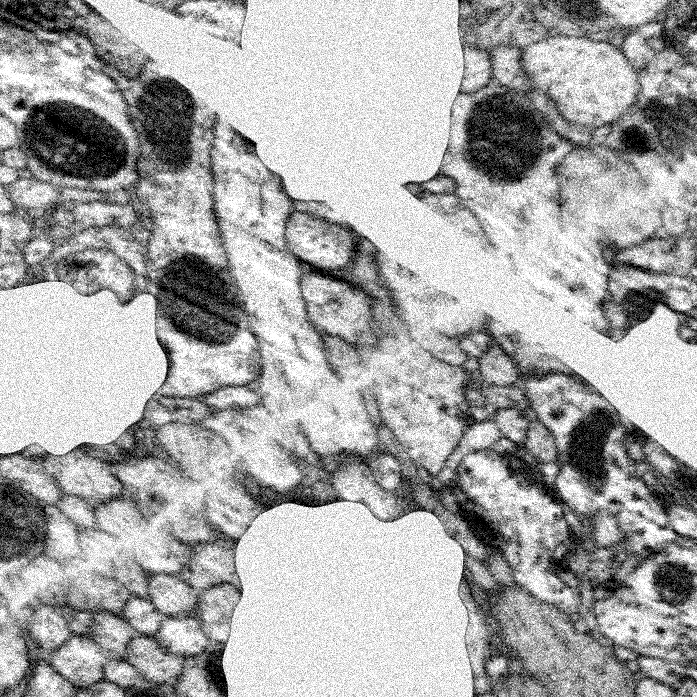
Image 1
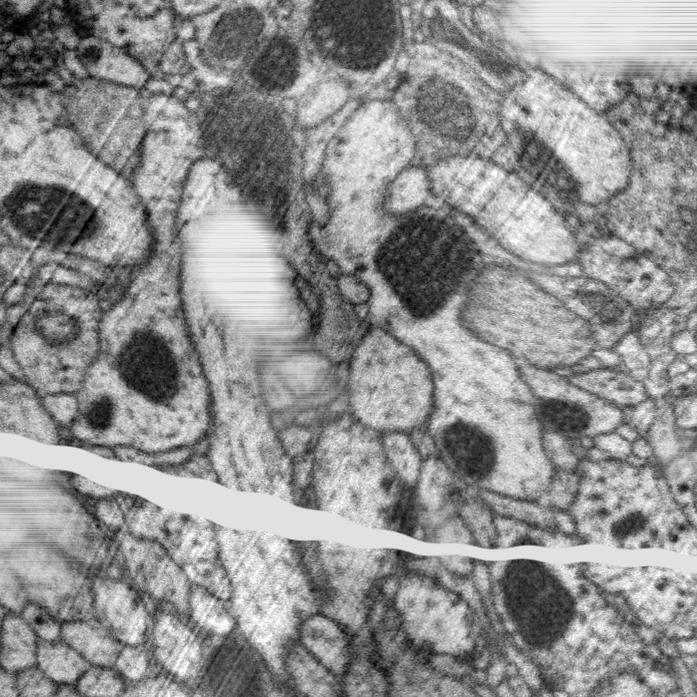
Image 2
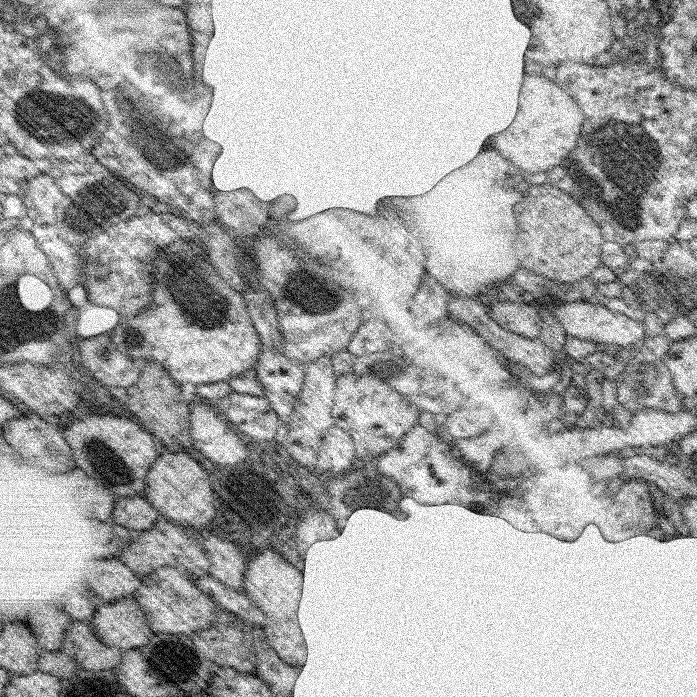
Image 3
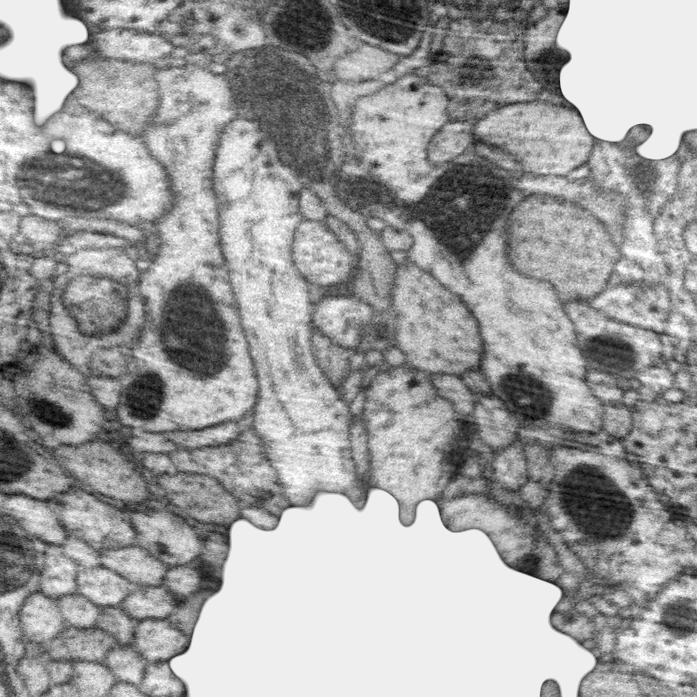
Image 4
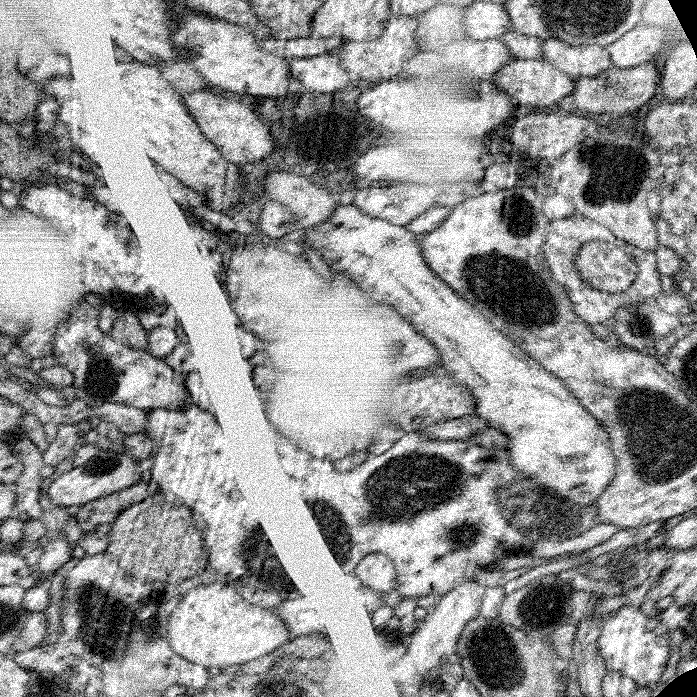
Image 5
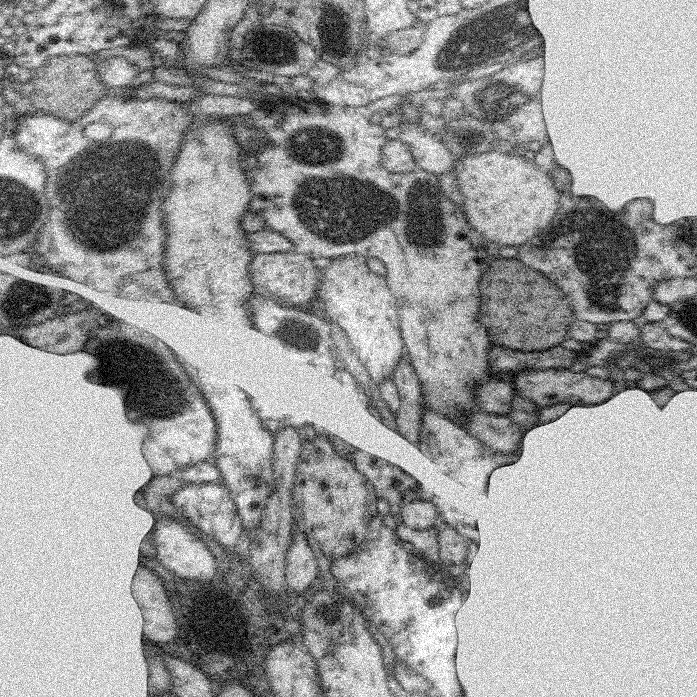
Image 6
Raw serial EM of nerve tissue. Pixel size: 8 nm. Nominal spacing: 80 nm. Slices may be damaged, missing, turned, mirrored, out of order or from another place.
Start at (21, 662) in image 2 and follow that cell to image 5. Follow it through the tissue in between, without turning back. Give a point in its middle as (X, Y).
(526, 16)

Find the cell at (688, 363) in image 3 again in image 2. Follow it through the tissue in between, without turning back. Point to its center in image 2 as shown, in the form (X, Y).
(694, 409)

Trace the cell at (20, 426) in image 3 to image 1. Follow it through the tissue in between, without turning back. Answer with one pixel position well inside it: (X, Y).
(79, 475)

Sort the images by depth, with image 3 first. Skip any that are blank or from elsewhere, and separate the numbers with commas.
3, 6, 5, 1, 4, 2

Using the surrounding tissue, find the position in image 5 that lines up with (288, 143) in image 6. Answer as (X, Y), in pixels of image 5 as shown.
(497, 525)

